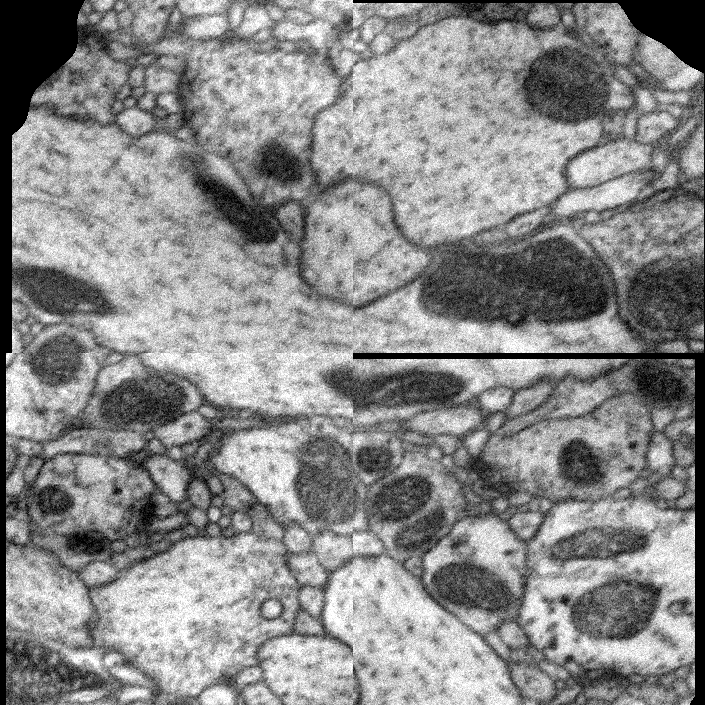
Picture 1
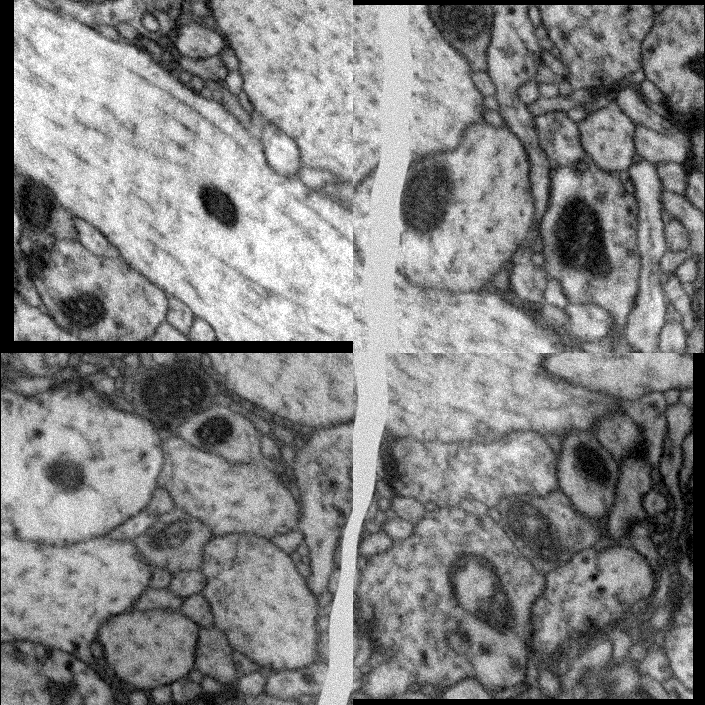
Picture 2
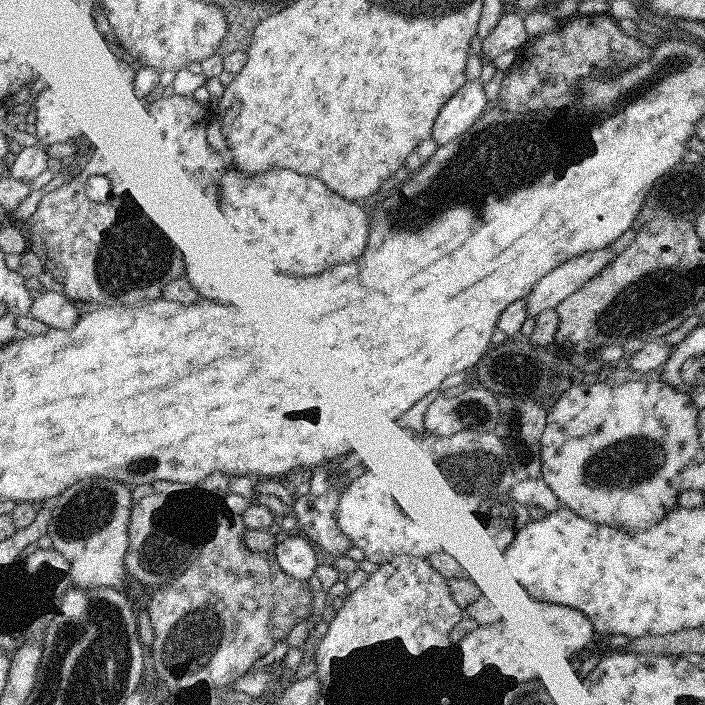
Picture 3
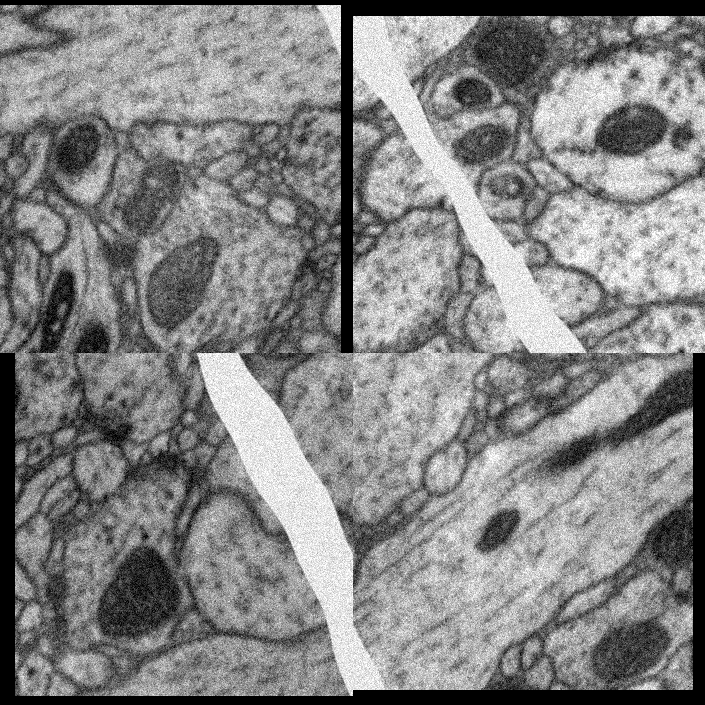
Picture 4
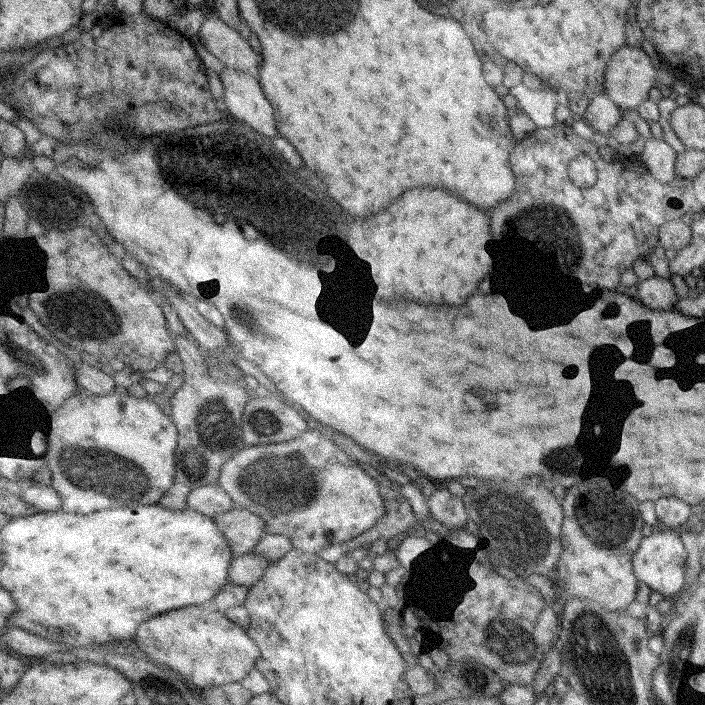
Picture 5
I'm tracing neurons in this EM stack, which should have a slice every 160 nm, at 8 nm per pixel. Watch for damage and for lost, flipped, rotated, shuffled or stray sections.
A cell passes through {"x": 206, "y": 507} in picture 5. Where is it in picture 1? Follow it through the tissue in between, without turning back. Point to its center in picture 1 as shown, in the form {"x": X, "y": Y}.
{"x": 364, "y": 544}

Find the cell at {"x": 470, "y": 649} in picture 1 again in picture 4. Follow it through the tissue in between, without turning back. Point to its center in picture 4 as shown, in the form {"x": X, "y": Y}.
{"x": 698, "y": 240}

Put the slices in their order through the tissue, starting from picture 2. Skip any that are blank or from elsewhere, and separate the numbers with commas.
2, 4, 3, 5, 1

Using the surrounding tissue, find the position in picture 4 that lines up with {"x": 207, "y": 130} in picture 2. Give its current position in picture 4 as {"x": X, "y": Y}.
{"x": 505, "y": 469}

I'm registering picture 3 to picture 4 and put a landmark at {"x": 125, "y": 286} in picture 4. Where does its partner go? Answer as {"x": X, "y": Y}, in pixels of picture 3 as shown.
{"x": 137, "y": 635}

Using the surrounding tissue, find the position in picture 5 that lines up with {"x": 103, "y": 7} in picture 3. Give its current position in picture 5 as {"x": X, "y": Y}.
{"x": 627, "y": 26}

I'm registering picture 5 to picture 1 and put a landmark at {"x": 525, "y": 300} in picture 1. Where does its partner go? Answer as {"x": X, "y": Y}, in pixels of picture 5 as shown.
{"x": 237, "y": 210}

